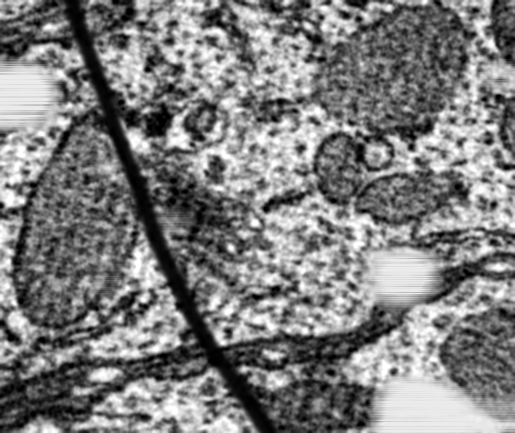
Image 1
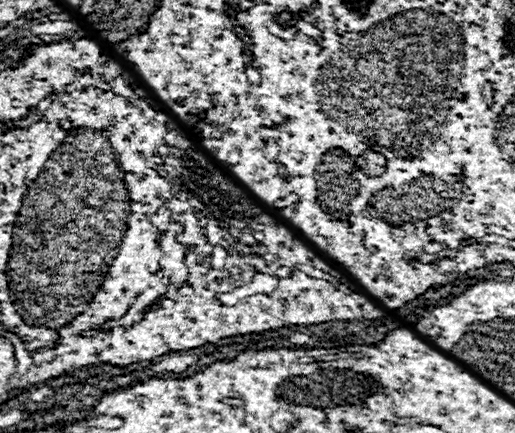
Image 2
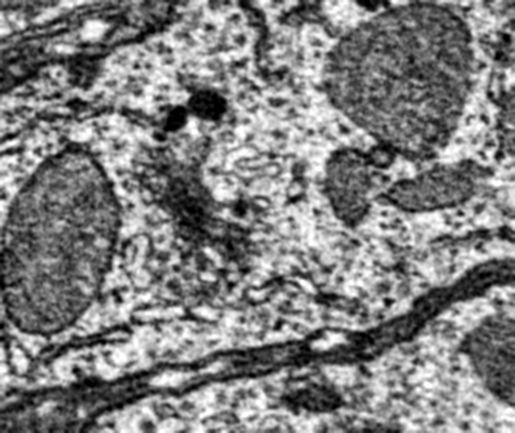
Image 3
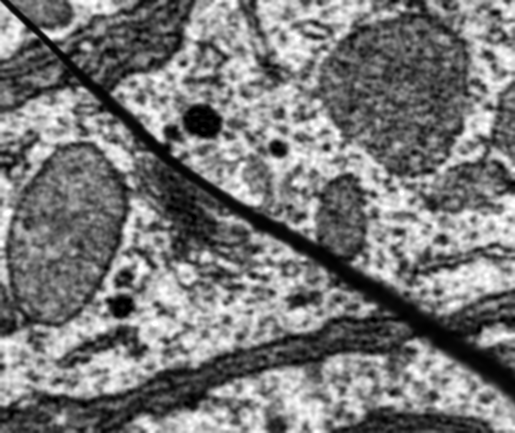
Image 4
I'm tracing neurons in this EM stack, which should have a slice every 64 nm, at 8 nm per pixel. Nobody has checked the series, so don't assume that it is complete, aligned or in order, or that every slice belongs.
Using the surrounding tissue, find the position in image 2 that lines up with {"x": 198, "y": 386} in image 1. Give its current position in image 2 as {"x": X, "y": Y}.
{"x": 191, "y": 381}

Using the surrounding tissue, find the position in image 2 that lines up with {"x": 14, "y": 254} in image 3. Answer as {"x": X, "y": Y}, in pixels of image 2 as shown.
{"x": 20, "y": 247}

